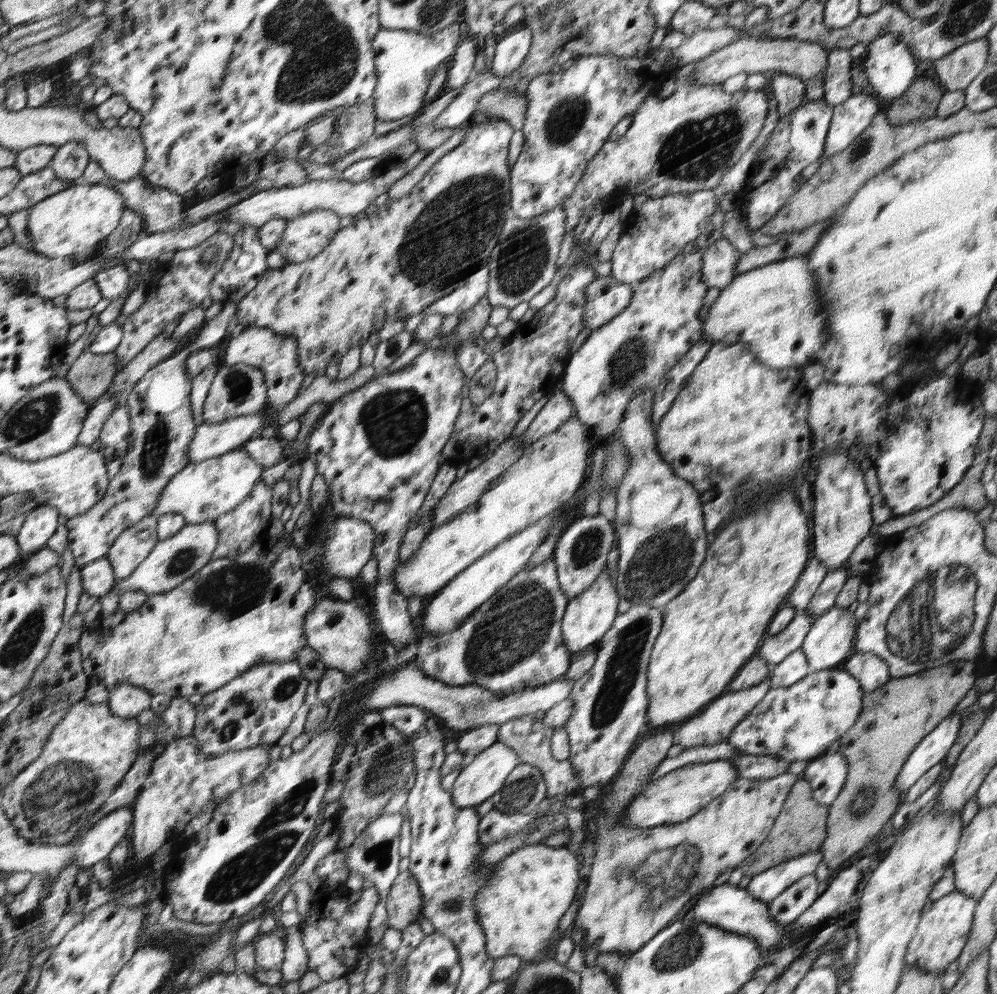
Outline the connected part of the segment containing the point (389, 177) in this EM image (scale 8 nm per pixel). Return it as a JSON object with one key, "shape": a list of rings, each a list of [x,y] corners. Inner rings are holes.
{"shape":[[[418,148],[412,156],[406,160],[397,160],[396,166],[392,166],[390,170],[386,170],[386,174],[380,174],[376,178],[370,178],[362,183],[348,183],[343,179],[331,180],[314,180],[306,182],[302,186],[290,186],[272,190],[264,190],[262,192],[254,193],[249,198],[243,199],[237,203],[230,210],[226,210],[224,218],[226,222],[236,222],[242,224],[244,227],[254,226],[262,227],[266,222],[276,218],[282,219],[296,219],[302,217],[312,211],[330,210],[338,216],[347,217],[352,216],[356,218],[356,214],[364,213],[364,210],[384,192],[388,193],[388,188],[406,176],[417,164],[422,162],[422,159],[428,154],[427,150]]]}

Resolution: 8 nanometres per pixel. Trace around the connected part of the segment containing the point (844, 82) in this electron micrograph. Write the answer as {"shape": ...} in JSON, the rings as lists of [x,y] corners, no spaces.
{"shape":[[[833,50],[827,56],[831,71],[826,74],[823,99],[834,108],[848,100],[855,92],[851,81],[850,70],[855,62],[849,50]]]}

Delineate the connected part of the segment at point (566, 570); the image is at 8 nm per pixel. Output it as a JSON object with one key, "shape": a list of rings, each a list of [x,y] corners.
{"shape":[[[604,515],[582,516],[574,519],[564,530],[553,552],[553,560],[558,563],[560,585],[570,598],[582,594],[606,568],[606,558],[615,538],[612,523]]]}

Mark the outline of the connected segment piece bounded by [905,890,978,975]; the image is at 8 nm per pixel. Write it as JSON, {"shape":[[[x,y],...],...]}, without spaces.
{"shape":[[[954,890],[950,894],[935,900],[932,907],[922,916],[922,924],[918,923],[918,937],[914,937],[914,944],[910,944],[910,952],[906,951],[905,964],[909,968],[924,969],[941,975],[945,968],[950,966],[963,951],[962,948],[970,932],[972,918],[975,918],[978,900],[966,893]]]}

